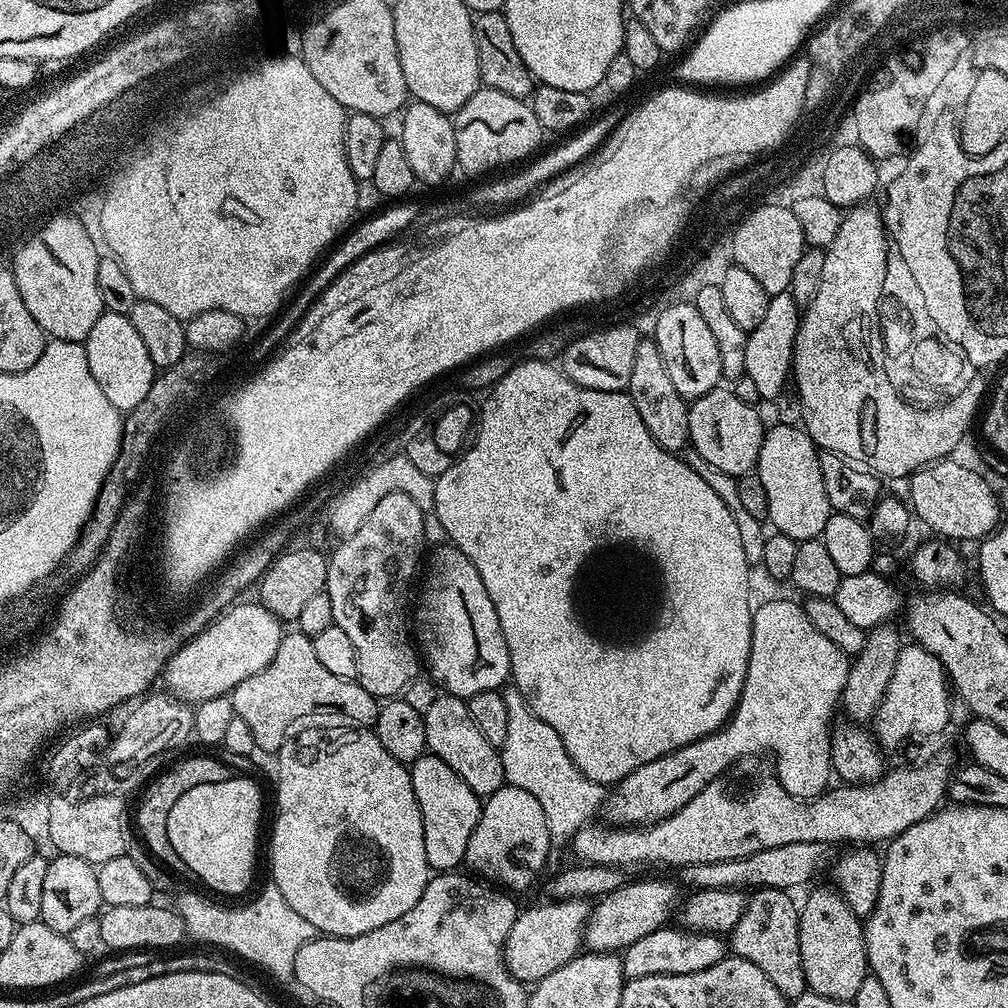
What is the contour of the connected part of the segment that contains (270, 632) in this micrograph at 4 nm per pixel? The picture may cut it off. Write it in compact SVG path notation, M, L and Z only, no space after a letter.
M237 602L220 613L202 631L181 643L162 673L163 683L173 696L185 702L199 702L229 695L238 682L246 682L250 674L266 670L278 652L282 635L282 621L272 612L267 612L259 602Z

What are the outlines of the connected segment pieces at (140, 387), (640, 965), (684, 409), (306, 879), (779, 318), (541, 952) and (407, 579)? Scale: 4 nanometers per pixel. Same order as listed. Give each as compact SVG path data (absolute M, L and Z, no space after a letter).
M106 310L100 315L98 322L94 322L94 327L83 345L90 374L94 374L94 382L102 386L102 394L106 394L110 406L114 406L121 414L132 412L149 393L152 381L158 375L154 362L150 362L146 345L134 331L134 322L130 322L128 315L114 314Z
M665 926L638 938L629 948L623 949L620 961L628 980L650 978L662 974L698 974L698 970L710 970L726 955L726 944L714 932L690 932L683 926Z
M641 339L634 354L634 371L630 374L630 382L626 391L628 397L634 402L634 406L638 406L638 414L642 414L642 422L646 422L646 430L650 430L650 438L654 438L654 442L658 442L658 446L662 446L662 450L680 454L683 453L684 447L686 449L689 447L690 422L688 421L688 410L690 404L682 394L678 394L678 390L674 390L674 382L670 382L670 374L666 374L662 354L658 350L655 339Z
M344 726L348 728L308 728L296 737L285 739L278 749L280 761L276 764L276 825L272 828L272 876L271 883L314 926L317 933L326 936L361 936L394 918L402 918L406 910L414 907L414 902L422 898L430 879L430 869L426 862L426 838L422 830L422 810L418 810L418 798L414 798L414 782L409 765L404 764L382 742L378 742L375 731L368 726Z
M791 291L779 292L777 296L768 297L766 314L762 318L762 323L754 326L754 330L748 333L746 338L746 366L744 375L751 378L754 386L758 389L761 401L776 400L784 392L784 387L789 387L792 374L792 355L796 345L796 335L800 329L800 318L802 315L802 305L792 297Z
M584 898L545 899L544 904L517 911L514 926L504 943L504 965L515 980L525 985L535 985L537 980L554 974L566 966L581 951L584 925L588 923L590 904Z
M386 494L358 530L352 536L345 536L340 544L328 556L328 573L324 583L330 606L334 610L332 622L342 626L358 654L356 681L377 698L396 698L405 688L417 679L418 648L410 631L410 620L404 617L404 607L408 604L408 587L416 576L416 567L421 567L424 552L424 516L425 509L409 498L407 494Z

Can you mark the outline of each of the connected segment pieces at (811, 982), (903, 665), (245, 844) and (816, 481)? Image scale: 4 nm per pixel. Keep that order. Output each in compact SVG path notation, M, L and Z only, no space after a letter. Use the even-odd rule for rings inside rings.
M816 888L800 908L800 949L802 970L806 970L808 991L851 1002L862 982L870 975L866 958L864 925L861 917L844 901L839 891ZM832 891L832 892L831 892Z
M905 643L898 654L888 692L874 717L874 736L881 749L896 748L919 732L932 736L942 731L948 724L948 692L950 679L943 663L920 644Z
M243 775L231 779L198 785L178 798L170 811L167 833L174 850L185 862L189 873L196 875L208 888L224 896L240 896L252 884L252 871L256 868L256 839L260 836L260 788L252 780L243 780Z
M776 424L772 428L771 425L765 431L754 472L762 478L762 486L766 486L768 520L775 531L797 542L823 537L824 527L833 510L826 498L820 452L803 427Z

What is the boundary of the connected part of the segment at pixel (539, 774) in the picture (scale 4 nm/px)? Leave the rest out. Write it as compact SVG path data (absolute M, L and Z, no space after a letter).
M505 687L503 693L506 698L507 729L506 742L502 742L499 750L505 781L538 798L553 841L571 841L574 833L585 827L591 821L588 819L605 803L605 785L588 780L582 770L574 766L570 754L566 754L566 746L562 746L562 738L558 738L557 732L546 726L534 710L530 710L526 698L522 698L516 687Z

